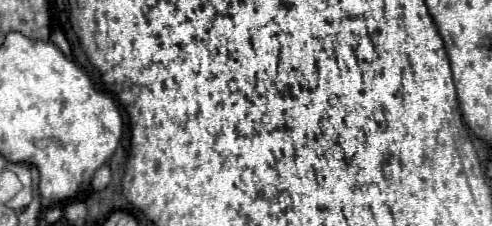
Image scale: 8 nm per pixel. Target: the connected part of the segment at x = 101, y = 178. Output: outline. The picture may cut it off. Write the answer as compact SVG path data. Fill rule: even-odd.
M104 165L94 173L92 183L90 183L90 191L102 191L108 183L110 183L110 169L108 169L108 165Z

